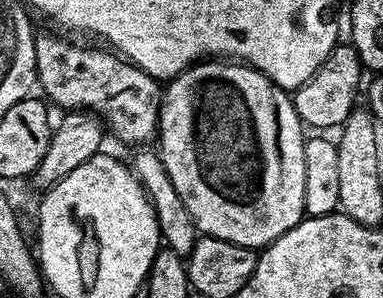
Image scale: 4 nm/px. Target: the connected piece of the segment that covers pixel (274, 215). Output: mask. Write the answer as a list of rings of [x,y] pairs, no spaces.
[[[201,61],[193,63],[182,74],[167,80],[160,100],[160,126],[158,128],[158,154],[170,181],[174,181],[174,189],[178,189],[178,197],[182,197],[182,205],[190,209],[190,217],[196,222],[197,232],[212,235],[215,239],[225,239],[243,247],[263,249],[273,243],[282,233],[294,229],[300,220],[305,218],[304,198],[306,197],[306,157],[304,156],[304,140],[306,128],[301,123],[296,107],[292,103],[292,95],[283,91],[270,77],[254,70],[240,61]]]

